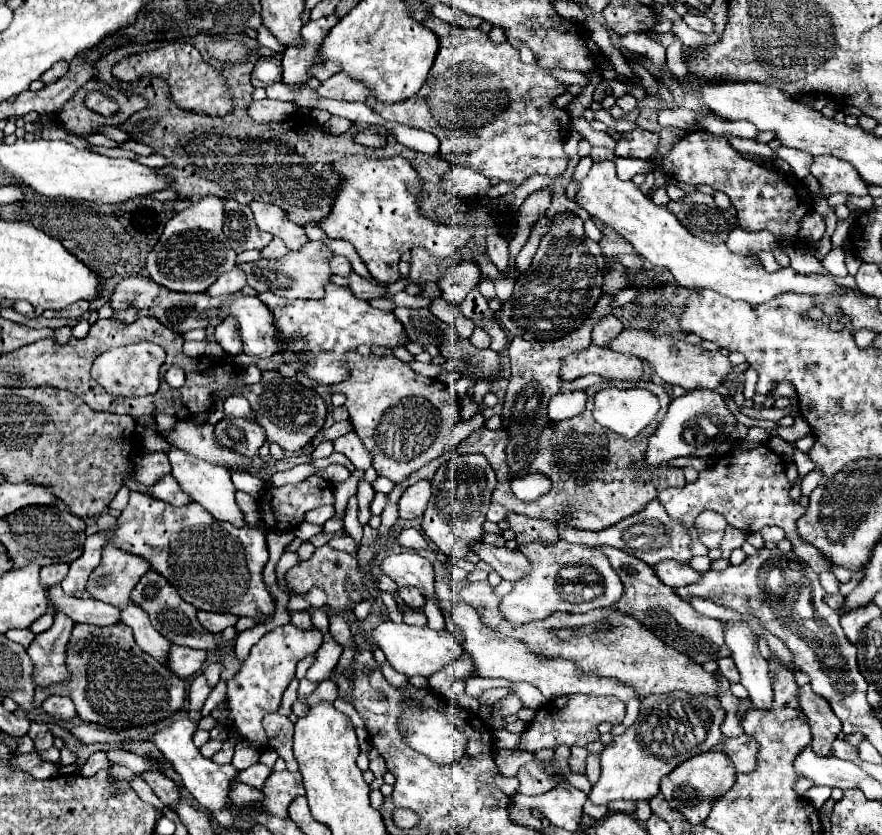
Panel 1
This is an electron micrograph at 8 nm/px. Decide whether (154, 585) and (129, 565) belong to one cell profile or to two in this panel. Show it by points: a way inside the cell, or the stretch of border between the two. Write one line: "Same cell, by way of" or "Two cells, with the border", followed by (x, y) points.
Two cells, with the border (131, 603), (130, 596), (132, 590), (140, 581), (140, 578), (151, 569)

